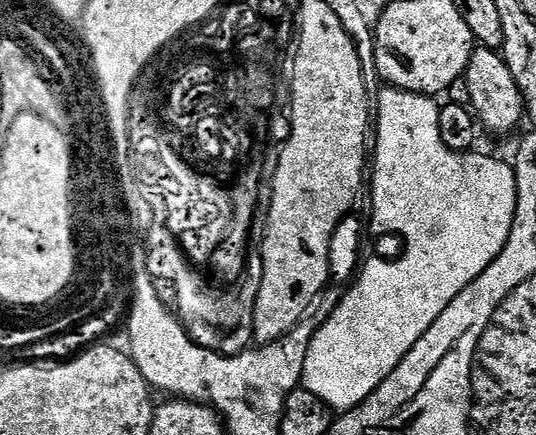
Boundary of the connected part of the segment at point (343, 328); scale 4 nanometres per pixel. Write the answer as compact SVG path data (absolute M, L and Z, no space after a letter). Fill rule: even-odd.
M387 86L378 93L377 99L379 133L376 136L374 133L373 136L375 177L372 180L370 177L369 192L371 188L372 194L379 200L386 196L399 200L399 228L381 225L379 240L383 244L408 243L407 252L411 255L412 262L423 265L418 272L411 268L410 262L403 256L396 260L371 260L367 265L364 263L357 276L359 281L351 289L348 287L344 291L343 298L331 317L317 330L309 355L305 358L302 387L317 394L321 402L325 402L339 414L356 408L360 400L367 400L369 394L373 394L373 390L377 390L377 386L385 382L385 378L389 378L391 369L396 368L407 351L423 337L423 332L429 330L433 322L437 322L445 306L449 306L449 302L453 302L453 298L457 298L461 290L468 288L498 258L505 242L509 242L519 201L515 169L508 161L506 164L491 156L478 156L475 150L454 152L445 146L438 130L440 105L432 97L416 92L402 92L400 88ZM411 236L440 236L443 272L431 276L431 268L438 266L439 256L435 252L427 252L431 248L429 241L411 240Z

